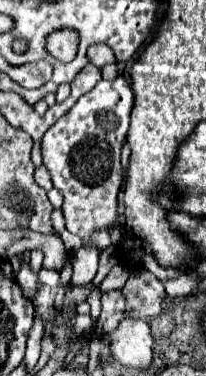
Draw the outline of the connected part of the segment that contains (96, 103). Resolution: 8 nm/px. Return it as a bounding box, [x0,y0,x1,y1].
[42,76,130,244]

